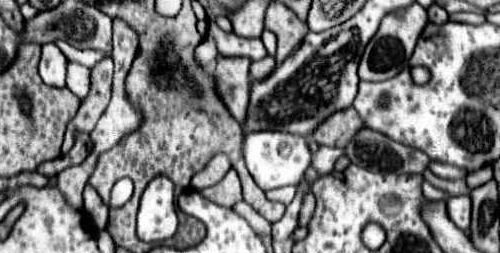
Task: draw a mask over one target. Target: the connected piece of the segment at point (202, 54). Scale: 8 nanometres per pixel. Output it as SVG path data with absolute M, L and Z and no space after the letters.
M206 36L206 40L202 40L202 44L196 48L196 60L204 70L214 68L218 60L218 50L216 50L216 42L212 36Z

